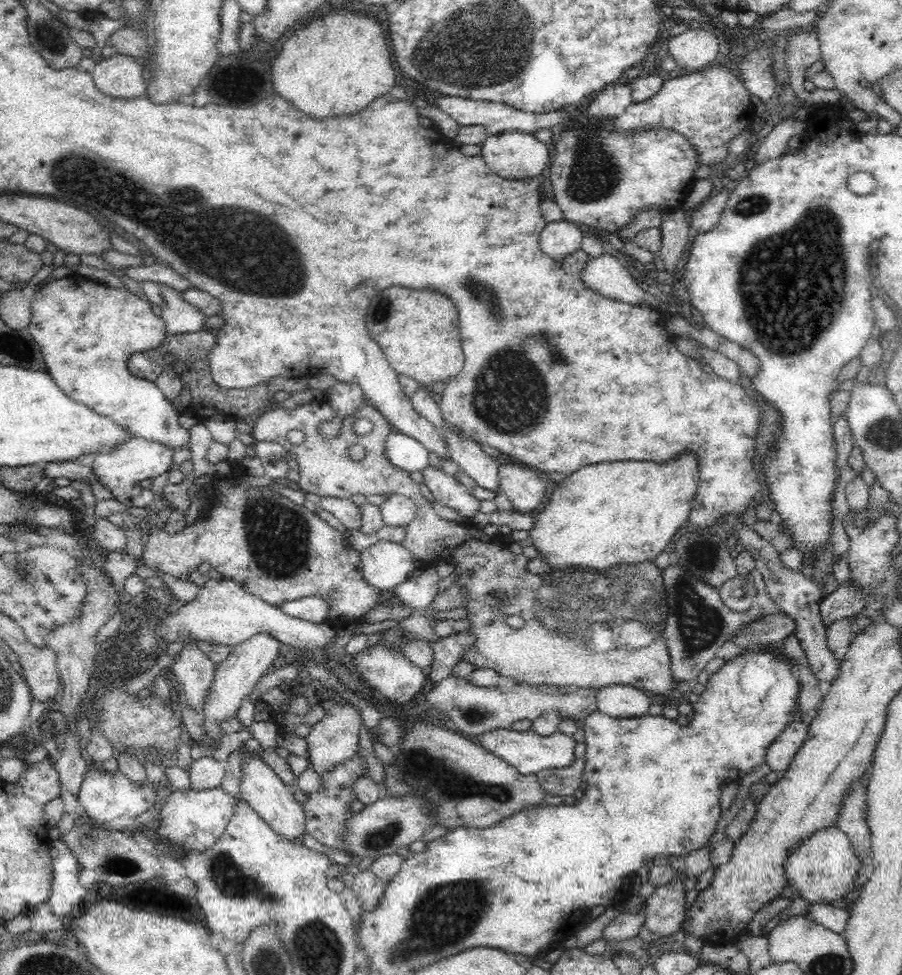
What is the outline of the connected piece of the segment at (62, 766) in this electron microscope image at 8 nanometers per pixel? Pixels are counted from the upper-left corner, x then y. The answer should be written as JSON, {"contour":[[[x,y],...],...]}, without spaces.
{"contour":[[[74,733],[64,735],[65,749],[59,752],[55,767],[60,778],[61,792],[71,792],[78,797],[79,787],[86,776],[87,765],[80,753],[80,739]]]}

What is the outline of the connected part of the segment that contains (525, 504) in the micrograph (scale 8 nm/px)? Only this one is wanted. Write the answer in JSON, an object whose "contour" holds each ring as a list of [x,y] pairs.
{"contour":[[[501,461],[498,476],[500,482],[499,489],[512,502],[514,511],[517,513],[532,514],[536,508],[540,509],[542,506],[541,502],[544,500],[544,496],[546,496],[546,488],[549,485],[543,474],[521,464]]]}

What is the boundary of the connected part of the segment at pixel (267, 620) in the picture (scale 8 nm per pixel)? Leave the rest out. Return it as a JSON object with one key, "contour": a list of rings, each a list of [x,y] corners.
{"contour":[[[210,577],[205,585],[199,588],[194,600],[185,603],[177,614],[168,616],[156,627],[156,637],[162,649],[170,642],[176,642],[178,636],[185,633],[214,645],[235,647],[260,632],[267,632],[280,639],[281,644],[301,650],[319,649],[328,643],[334,644],[337,635],[335,626],[328,623],[308,623],[284,615],[277,606],[272,606],[261,598],[244,592],[236,583],[225,579],[214,580]]]}

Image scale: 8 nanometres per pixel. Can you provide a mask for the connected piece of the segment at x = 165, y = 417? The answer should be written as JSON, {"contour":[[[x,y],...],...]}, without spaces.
{"contour":[[[69,274],[63,277],[61,280],[55,280],[49,282],[44,288],[40,289],[34,295],[31,306],[31,319],[30,324],[27,326],[27,330],[30,332],[34,340],[40,345],[42,352],[42,358],[44,359],[46,370],[50,373],[50,376],[54,379],[54,382],[64,391],[66,396],[69,396],[74,402],[86,405],[91,408],[95,413],[100,416],[108,417],[114,421],[114,424],[122,425],[122,428],[128,429],[128,432],[134,434],[135,437],[140,437],[144,441],[152,441],[162,443],[167,448],[178,450],[189,442],[188,432],[184,428],[180,428],[178,424],[178,414],[174,410],[174,405],[164,400],[162,392],[158,390],[156,384],[150,384],[148,379],[144,379],[142,376],[134,376],[131,373],[132,364],[130,362],[130,356],[136,353],[150,352],[152,350],[158,350],[163,340],[166,338],[166,325],[162,320],[162,317],[158,317],[151,309],[148,302],[140,299],[137,295],[134,295],[130,291],[123,288],[111,288],[105,285],[92,283],[87,281],[79,274]]]}

